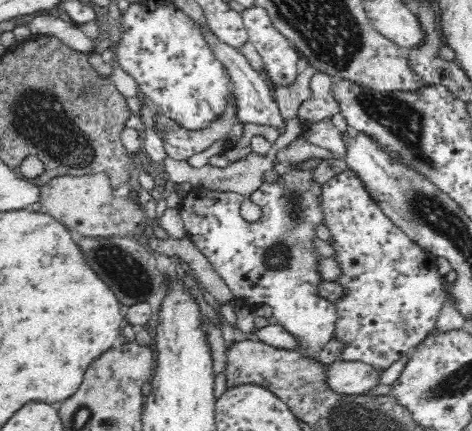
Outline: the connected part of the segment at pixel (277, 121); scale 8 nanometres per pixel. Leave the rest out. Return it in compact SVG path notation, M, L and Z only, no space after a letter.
M203 27L204 33L208 35L207 40L211 43L211 48L215 51L215 56L225 64L229 74L231 74L231 80L233 80L233 102L236 108L234 116L236 123L241 125L255 123L257 125L267 126L273 125L279 133L285 132L285 121L281 116L276 100L273 98L271 86L267 83L263 72L253 69L253 66L249 64L249 61L239 53L237 48L230 47L223 43L207 27Z

